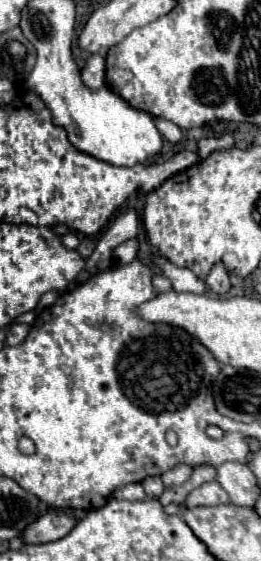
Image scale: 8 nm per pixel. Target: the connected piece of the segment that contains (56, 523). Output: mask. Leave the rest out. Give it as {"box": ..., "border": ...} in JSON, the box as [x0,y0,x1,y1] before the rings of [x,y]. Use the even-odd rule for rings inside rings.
{"box":[22,512,76,544],"border":[[[44,512],[38,520],[34,520],[22,534],[22,538],[30,544],[42,544],[42,542],[52,542],[62,536],[66,536],[74,528],[76,520],[66,516],[66,514],[52,514]]]}

